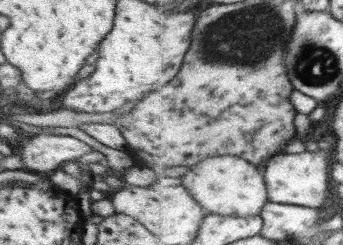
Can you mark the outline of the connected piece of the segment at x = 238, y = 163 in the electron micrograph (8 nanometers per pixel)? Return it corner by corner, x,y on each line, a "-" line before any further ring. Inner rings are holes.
213,155
208,161
190,167
188,173
174,173
170,178
186,186
196,201
210,214
223,216
260,216
270,201
263,168
234,155
-
180,175
180,177
174,177

